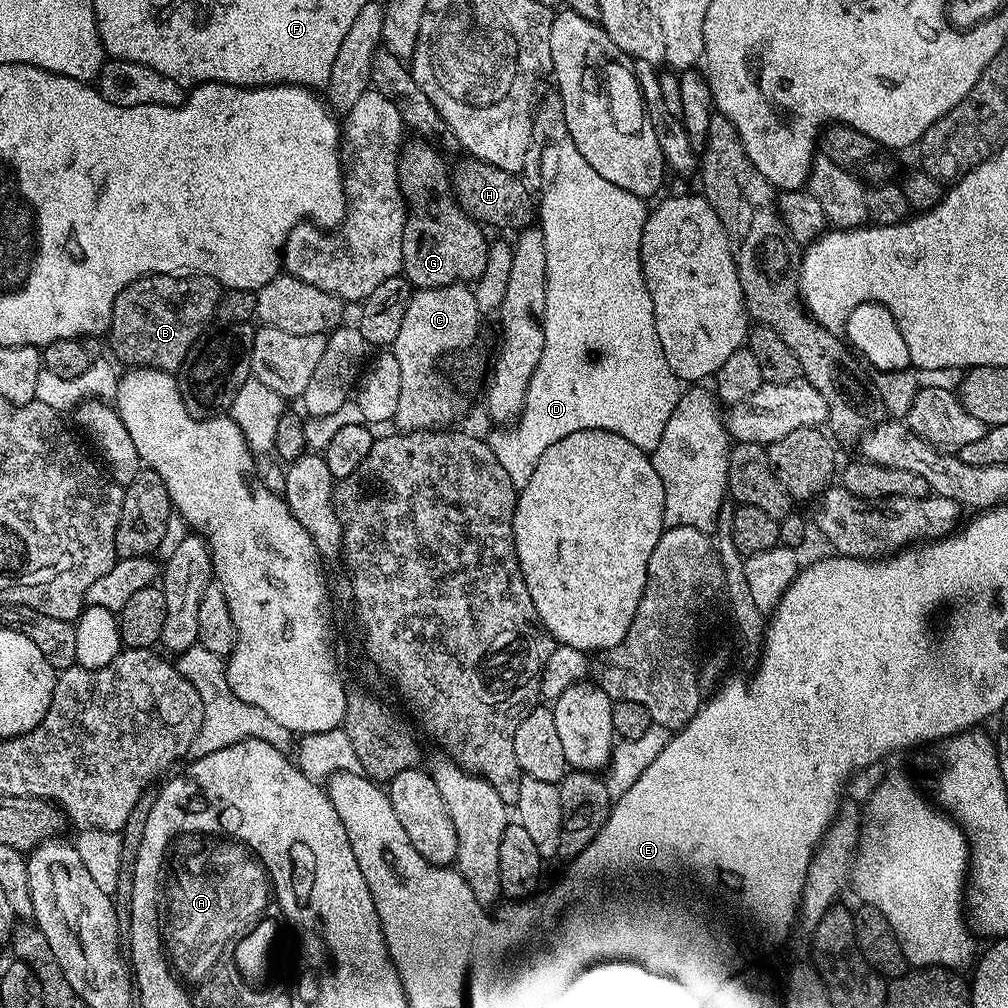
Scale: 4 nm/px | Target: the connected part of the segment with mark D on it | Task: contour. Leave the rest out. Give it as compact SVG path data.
M565 142L558 150L558 158L554 161L555 168L556 173L552 176L552 185L545 190L544 201L540 200L538 204L538 227L542 230L542 238L546 242L547 290L543 314L542 355L538 360L538 365L535 366L534 374L531 375L520 419L515 421L511 430L496 430L493 436L487 437L489 446L494 450L494 458L498 458L502 470L506 470L506 475L510 477L510 482L517 490L524 488L526 482L530 482L530 474L534 474L534 466L538 466L538 458L542 458L542 454L546 454L546 450L550 450L554 442L578 430L610 430L611 433L622 434L626 441L634 443L634 446L638 446L644 452L651 453L661 441L662 433L670 420L670 414L674 414L674 408L682 391L681 381L670 369L666 354L662 351L654 318L654 302L650 302L650 294L648 287L644 285L644 275L640 265L640 243L642 230L646 226L646 218L650 211L649 205L644 205L647 203L641 197L606 182L606 178L602 178L602 174L598 174L598 170L594 170L594 166L590 166L590 162L582 158L582 154L578 154L578 150L571 142Z

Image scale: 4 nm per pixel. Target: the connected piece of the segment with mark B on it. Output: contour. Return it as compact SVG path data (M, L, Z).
M149 274L130 282L116 296L112 326L106 333L112 352L132 368L157 368L179 373L192 345L204 335L216 315L222 286L203 274Z

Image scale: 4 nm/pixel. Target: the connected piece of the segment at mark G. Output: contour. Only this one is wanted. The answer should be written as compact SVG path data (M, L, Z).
M419 138L409 139L400 149L398 178L404 202L408 205L408 221L402 234L402 275L416 290L475 282L486 268L488 257L489 241L484 240L485 229L460 208L450 185L449 169L444 169L439 154L433 145Z

